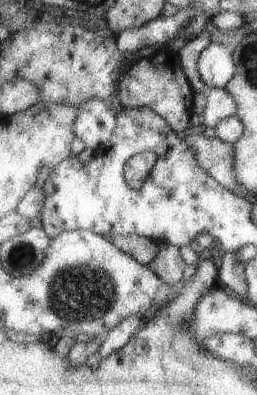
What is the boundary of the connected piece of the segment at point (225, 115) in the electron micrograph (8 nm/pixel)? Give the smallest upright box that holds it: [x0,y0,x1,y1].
[203,88,240,127]

